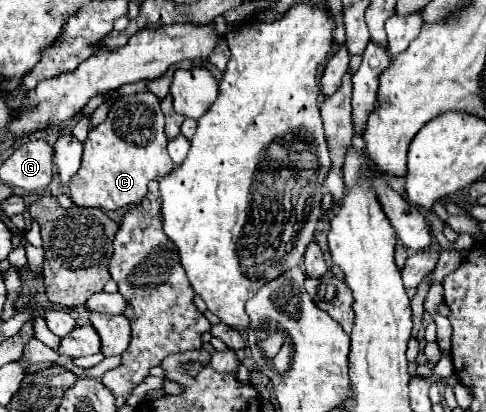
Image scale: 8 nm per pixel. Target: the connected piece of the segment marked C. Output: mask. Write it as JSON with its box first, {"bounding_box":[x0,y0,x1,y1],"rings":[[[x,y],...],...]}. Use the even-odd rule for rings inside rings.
{"bounding_box":[68,92,174,210],"rings":[[[152,92],[120,98],[110,108],[108,118],[88,132],[82,166],[68,186],[72,202],[76,206],[92,206],[102,210],[120,210],[138,204],[148,192],[148,182],[168,176],[174,168],[166,142],[164,114],[160,110],[160,100]]]}

